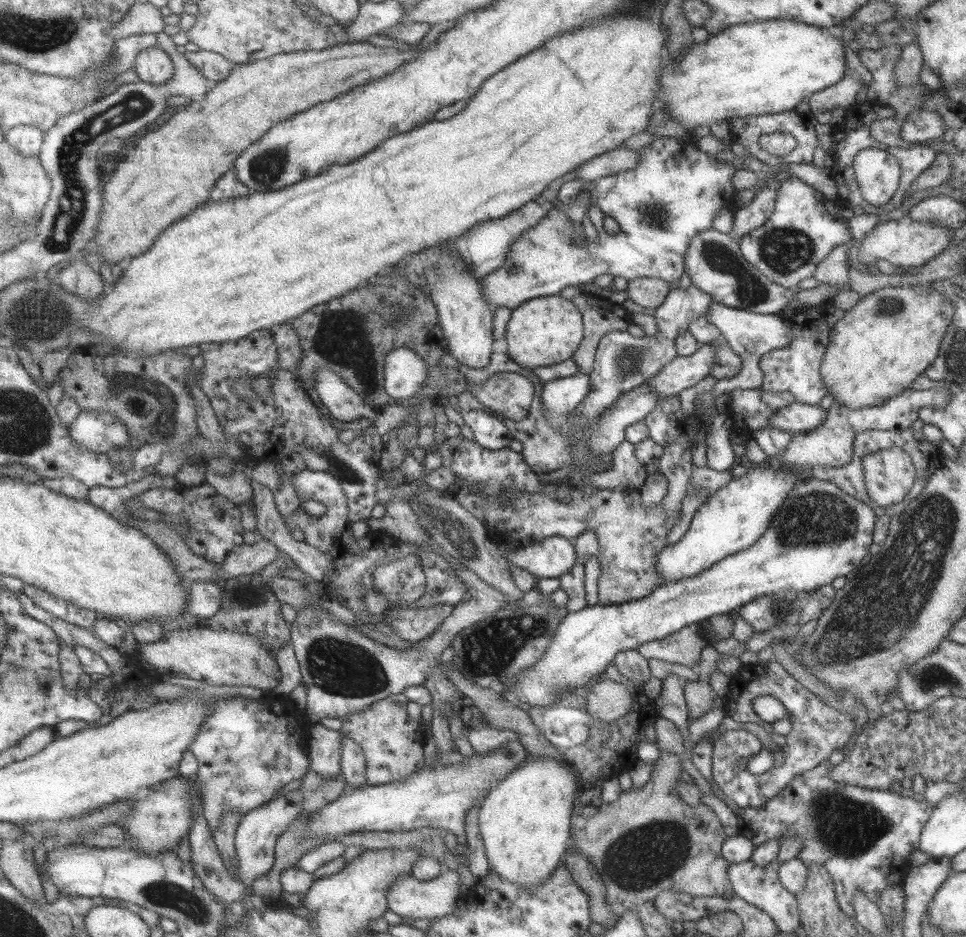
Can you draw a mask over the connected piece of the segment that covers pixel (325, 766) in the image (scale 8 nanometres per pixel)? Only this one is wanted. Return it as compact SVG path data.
M321 723L311 730L311 766L326 781L336 781L343 774L344 737L342 730L331 730Z

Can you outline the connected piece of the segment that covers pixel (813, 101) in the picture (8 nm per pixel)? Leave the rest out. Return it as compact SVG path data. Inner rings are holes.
M847 50L847 62L846 73L838 83L807 98L812 119L829 124L837 106L848 108L856 104L856 95L872 84L872 73L853 50Z

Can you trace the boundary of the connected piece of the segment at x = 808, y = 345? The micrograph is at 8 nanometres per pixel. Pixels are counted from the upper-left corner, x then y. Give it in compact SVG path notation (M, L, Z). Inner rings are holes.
M833 299L819 306L806 306L795 310L791 318L785 318L785 322L791 327L793 340L790 347L766 352L761 357L759 368L763 371L763 384L761 390L764 392L791 392L795 400L809 405L820 405L820 400L828 393L828 387L824 385L821 376L821 365L826 355L828 344L831 344L830 336L832 328L845 316L845 312L834 306Z

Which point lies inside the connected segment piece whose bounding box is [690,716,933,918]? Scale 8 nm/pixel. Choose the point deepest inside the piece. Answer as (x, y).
(863, 837)

